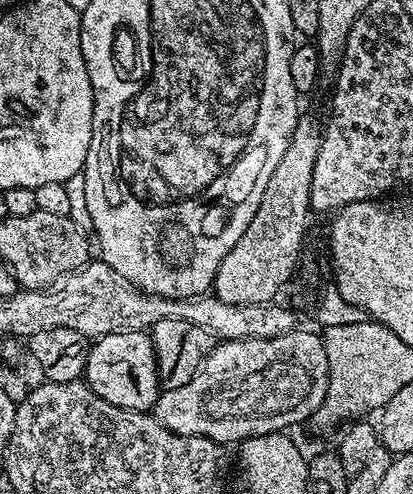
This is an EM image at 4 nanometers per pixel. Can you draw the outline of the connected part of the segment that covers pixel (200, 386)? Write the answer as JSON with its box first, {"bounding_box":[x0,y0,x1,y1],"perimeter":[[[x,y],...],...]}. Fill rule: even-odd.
{"bounding_box":[151,327,329,443],"perimeter":[[[298,327],[269,339],[248,337],[238,341],[221,341],[210,351],[191,383],[164,390],[151,413],[159,423],[178,435],[205,436],[220,443],[240,443],[260,433],[288,430],[288,425],[297,425],[304,417],[305,420],[312,418],[327,395],[328,382],[329,364],[322,334],[308,333],[304,327]]]}

